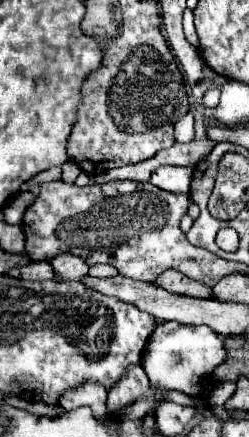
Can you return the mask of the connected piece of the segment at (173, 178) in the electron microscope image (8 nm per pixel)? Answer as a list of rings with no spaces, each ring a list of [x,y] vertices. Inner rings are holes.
[[[161,166],[151,174],[151,184],[155,184],[161,190],[175,192],[175,194],[187,194],[191,184],[191,168],[181,166]]]

